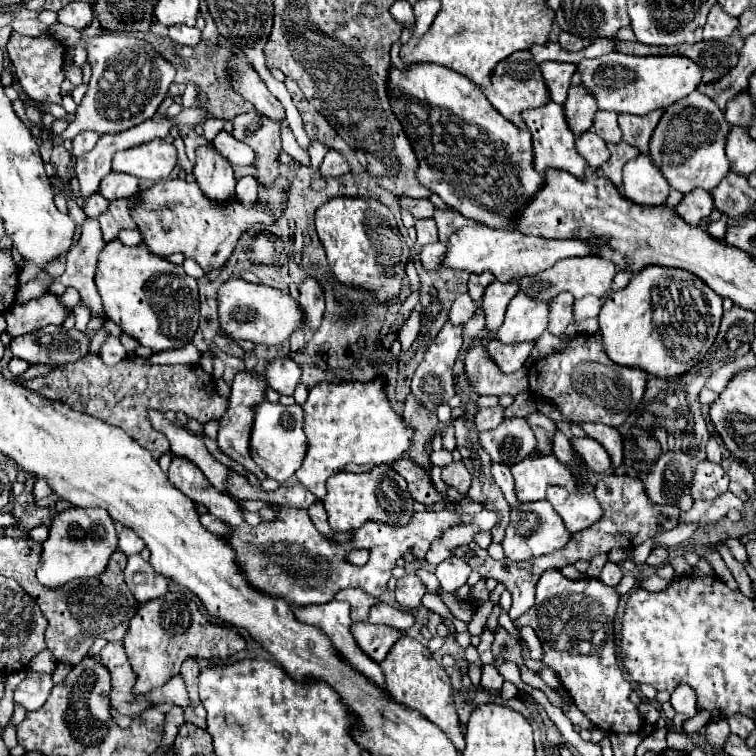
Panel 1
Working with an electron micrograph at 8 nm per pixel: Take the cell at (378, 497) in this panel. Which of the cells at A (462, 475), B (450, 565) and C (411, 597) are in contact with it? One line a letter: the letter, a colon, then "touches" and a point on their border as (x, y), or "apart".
A: apart
B: apart
C: apart

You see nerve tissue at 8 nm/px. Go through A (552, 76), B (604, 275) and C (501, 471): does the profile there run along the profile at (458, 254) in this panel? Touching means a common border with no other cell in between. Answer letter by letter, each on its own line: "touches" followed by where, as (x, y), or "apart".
A: apart
B: touches (553, 265)
C: apart

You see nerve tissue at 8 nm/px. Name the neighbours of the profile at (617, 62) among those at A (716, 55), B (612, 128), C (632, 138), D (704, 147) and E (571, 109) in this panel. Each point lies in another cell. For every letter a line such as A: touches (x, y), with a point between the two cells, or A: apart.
A: touches (664, 55)
B: touches (608, 110)
C: touches (642, 115)
D: touches (679, 98)
E: touches (591, 95)

